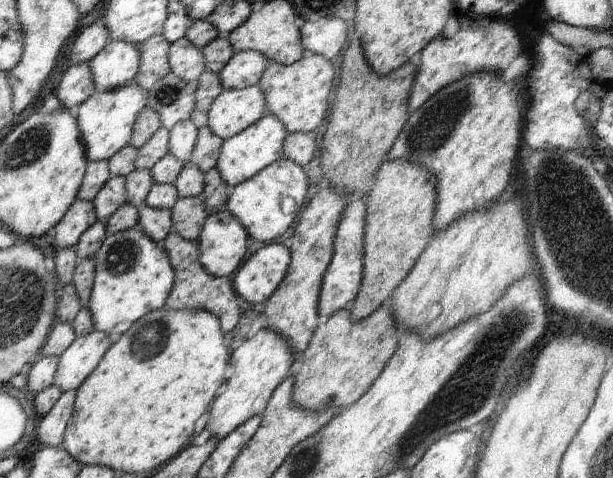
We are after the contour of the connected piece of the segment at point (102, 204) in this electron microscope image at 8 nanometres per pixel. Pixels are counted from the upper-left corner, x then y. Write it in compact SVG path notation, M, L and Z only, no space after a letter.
M112 175L110 180L102 186L94 198L93 204L97 220L107 221L120 206L127 203L126 178L124 176Z

